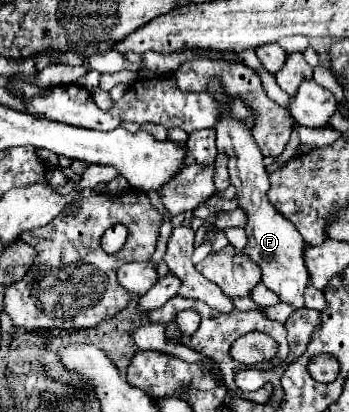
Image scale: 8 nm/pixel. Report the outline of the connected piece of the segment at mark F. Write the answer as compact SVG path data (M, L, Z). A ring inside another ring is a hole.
M224 113L216 125L216 145L218 151L224 151L230 157L230 183L236 187L236 197L240 201L240 207L246 211L248 221L246 221L246 237L248 243L244 247L244 253L262 269L262 283L272 289L282 303L294 307L294 309L302 309L304 307L304 291L310 283L310 273L308 267L304 263L304 251L306 251L306 241L302 239L302 235L298 233L298 229L294 229L294 225L274 209L274 205L270 205L266 191L270 187L268 183L268 173L264 169L262 163L262 153L256 145L256 141L252 139L250 129L230 117L228 113Z

